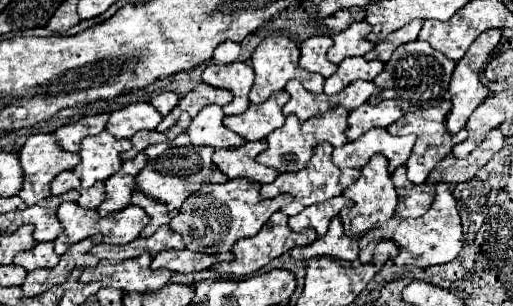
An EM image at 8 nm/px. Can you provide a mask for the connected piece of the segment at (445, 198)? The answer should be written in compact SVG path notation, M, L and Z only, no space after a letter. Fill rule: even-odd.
M437 184L437 194L431 208L419 218L391 218L385 226L375 230L375 238L379 240L393 240L399 246L399 254L393 258L397 266L413 264L413 266L433 266L445 264L457 258L463 246L463 232L461 232L461 218L457 214L457 202L447 184Z

